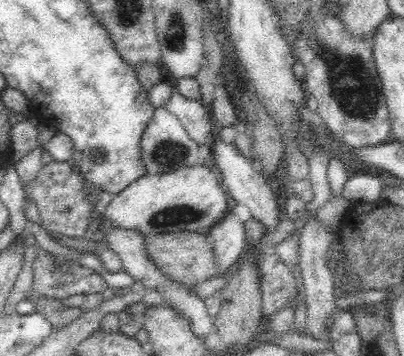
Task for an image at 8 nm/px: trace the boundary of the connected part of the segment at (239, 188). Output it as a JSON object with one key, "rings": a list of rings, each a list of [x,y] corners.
{"rings":[[[215,135],[213,139],[209,139],[208,147],[211,151],[212,166],[221,177],[221,184],[225,190],[231,192],[233,204],[240,203],[249,208],[251,217],[261,220],[267,231],[271,232],[279,223],[277,219],[277,202],[276,195],[267,183],[267,179],[253,169],[252,162],[245,158],[239,150],[235,149],[234,144],[226,144],[219,136]]]}

